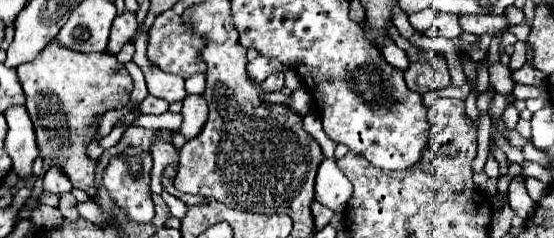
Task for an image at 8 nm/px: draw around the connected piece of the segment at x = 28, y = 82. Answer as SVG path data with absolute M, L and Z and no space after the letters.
M52 40L52 44L46 44L32 62L18 66L18 78L26 94L28 114L34 122L42 156L52 154L54 164L62 166L74 188L82 188L88 196L94 196L96 190L92 188L92 182L96 160L86 156L86 144L96 136L92 130L94 118L100 112L122 108L128 102L132 90L128 70L108 52L74 52L62 48L58 40Z

